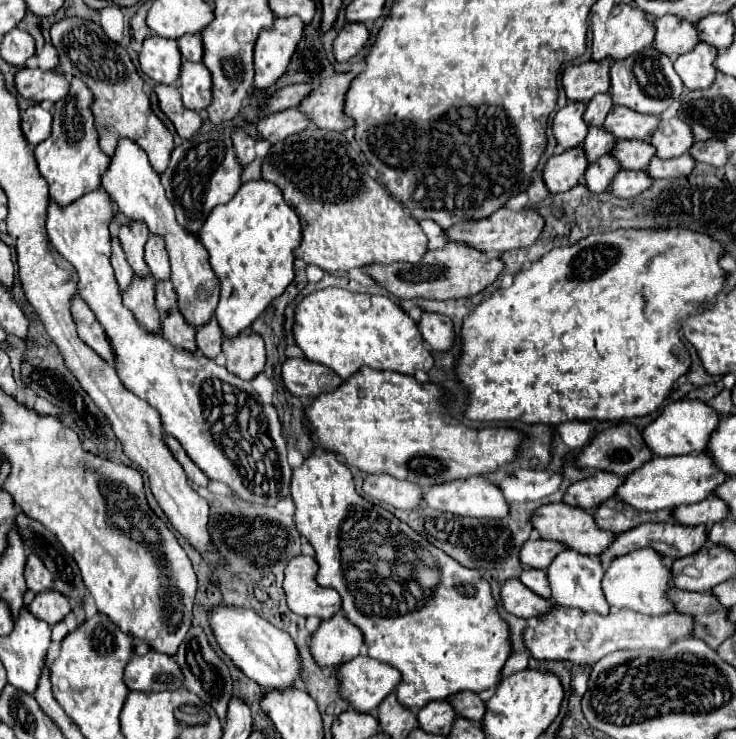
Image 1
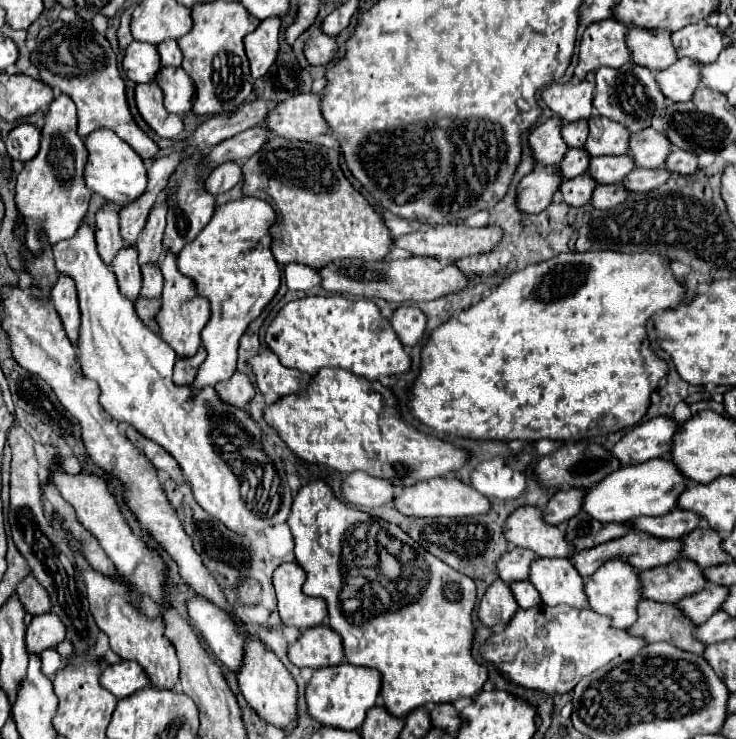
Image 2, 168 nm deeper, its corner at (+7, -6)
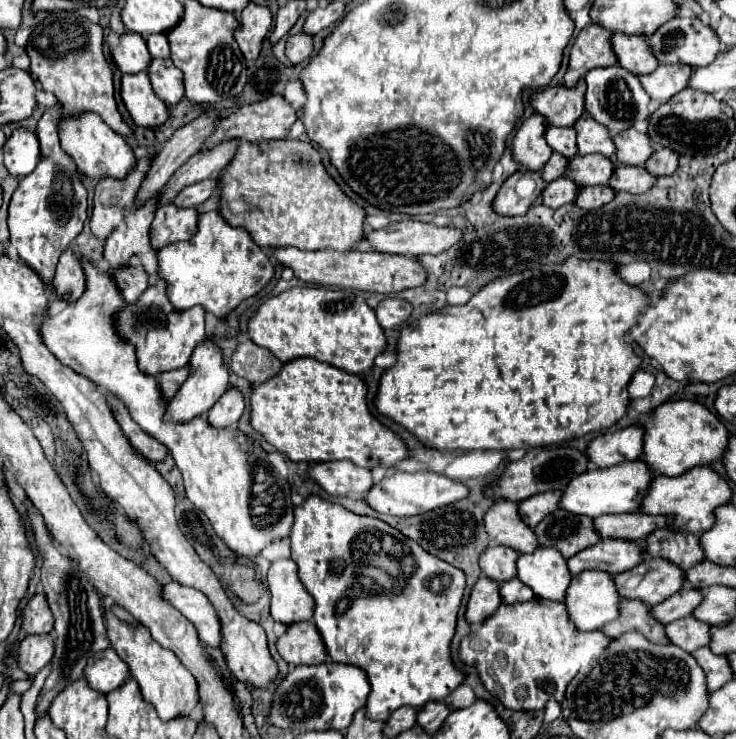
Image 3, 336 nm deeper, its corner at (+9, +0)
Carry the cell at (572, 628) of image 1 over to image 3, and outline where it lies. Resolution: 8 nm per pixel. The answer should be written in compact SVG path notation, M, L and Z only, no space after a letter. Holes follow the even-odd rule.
M533 597L525 603L503 603L475 633L463 637L459 657L467 665L477 665L481 681L505 707L535 711L549 699L561 701L569 681L611 641L603 631L579 631L563 603Z

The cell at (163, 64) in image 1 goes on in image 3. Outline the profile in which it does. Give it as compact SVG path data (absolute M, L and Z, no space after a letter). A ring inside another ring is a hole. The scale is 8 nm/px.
M123 33L119 37L119 45L115 45L115 65L119 67L121 73L141 73L149 67L151 63L151 53L147 51L147 43L143 37L139 37L137 33Z

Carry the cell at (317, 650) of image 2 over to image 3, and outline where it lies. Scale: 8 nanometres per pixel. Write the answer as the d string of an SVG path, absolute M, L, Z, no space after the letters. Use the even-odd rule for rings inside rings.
M313 621L289 625L287 633L277 639L277 651L289 665L311 665L327 659L327 649Z

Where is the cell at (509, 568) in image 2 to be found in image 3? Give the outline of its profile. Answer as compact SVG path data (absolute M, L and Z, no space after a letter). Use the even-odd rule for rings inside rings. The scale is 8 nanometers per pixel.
M497 545L497 547L489 547L487 551L483 551L483 555L479 557L479 567L489 579L503 583L517 575L515 571L517 559L519 559L519 553L515 549Z

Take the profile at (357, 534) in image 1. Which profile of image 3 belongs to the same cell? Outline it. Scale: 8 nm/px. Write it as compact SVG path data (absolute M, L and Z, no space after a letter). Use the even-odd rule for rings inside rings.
M309 495L301 505L295 507L295 521L291 527L291 559L297 563L299 567L299 579L305 585L305 589L313 595L315 599L315 625L325 641L327 653L335 663L351 663L361 667L371 683L371 693L367 699L367 717L373 721L387 721L389 715L403 707L403 705L411 705L411 707L423 707L427 701L443 701L447 695L451 695L467 677L467 673L463 669L457 669L451 661L451 639L455 635L455 625L457 625L457 613L463 601L463 591L465 591L465 575L463 571L459 571L457 567L429 555L419 543L415 543L413 539L405 537L403 533L399 533L395 527L367 517L367 515L357 515L351 513L349 509L331 503L327 499L321 499L319 495Z

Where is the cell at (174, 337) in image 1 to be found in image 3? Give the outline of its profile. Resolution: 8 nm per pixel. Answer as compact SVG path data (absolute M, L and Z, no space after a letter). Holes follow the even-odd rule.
M139 265L125 267L123 271L113 271L113 275L115 275L115 283L121 289L125 303L129 303L129 305L135 303L137 297L149 287L149 283L147 283L149 277L143 271L143 267L139 267Z

